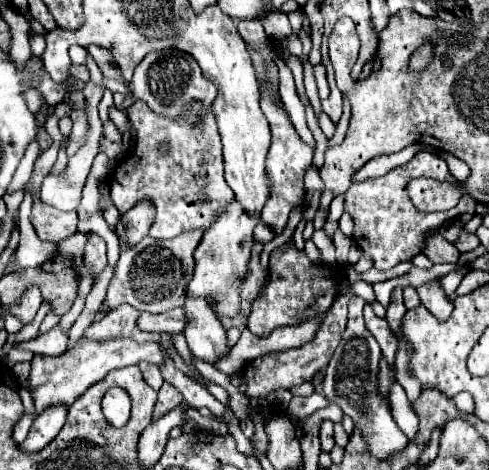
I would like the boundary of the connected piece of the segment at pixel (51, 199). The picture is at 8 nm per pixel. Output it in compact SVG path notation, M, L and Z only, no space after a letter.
M91 81L85 83L85 87L83 87L83 93L85 93L85 97L87 97L87 107L85 107L85 111L87 111L89 125L91 125L91 127L89 127L89 133L87 133L87 143L69 159L69 165L67 165L67 169L65 169L63 173L59 173L59 175L49 175L47 181L43 181L43 187L41 187L41 201L47 203L47 205L51 205L51 207L55 207L55 209L61 209L61 211L75 211L77 205L79 205L79 201L81 201L81 191L83 191L83 187L85 187L87 175L89 175L91 165L93 165L93 159L95 159L95 155L97 155L99 135L101 135L101 131L103 131L103 123L101 123L101 119L99 119L99 115L97 115L97 105L99 105L99 101L101 101L101 97L103 97L103 91L105 91L105 85L95 85L95 83L91 83Z

